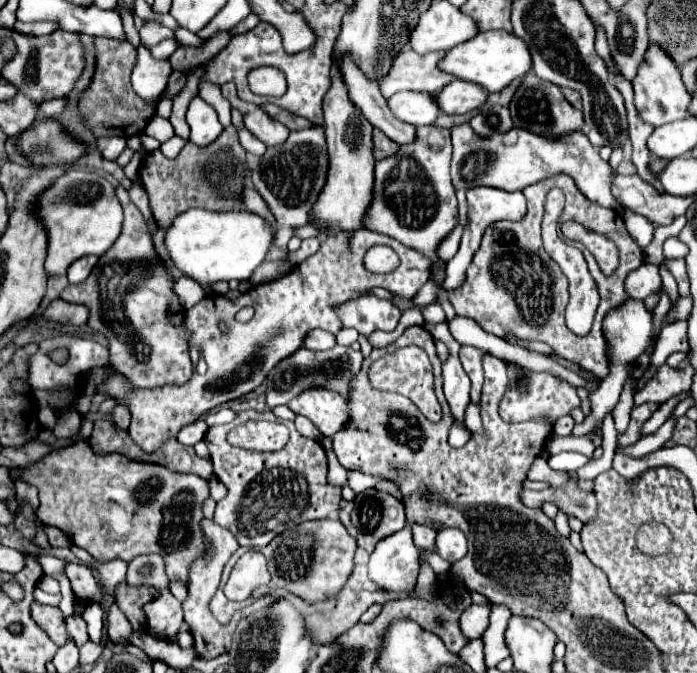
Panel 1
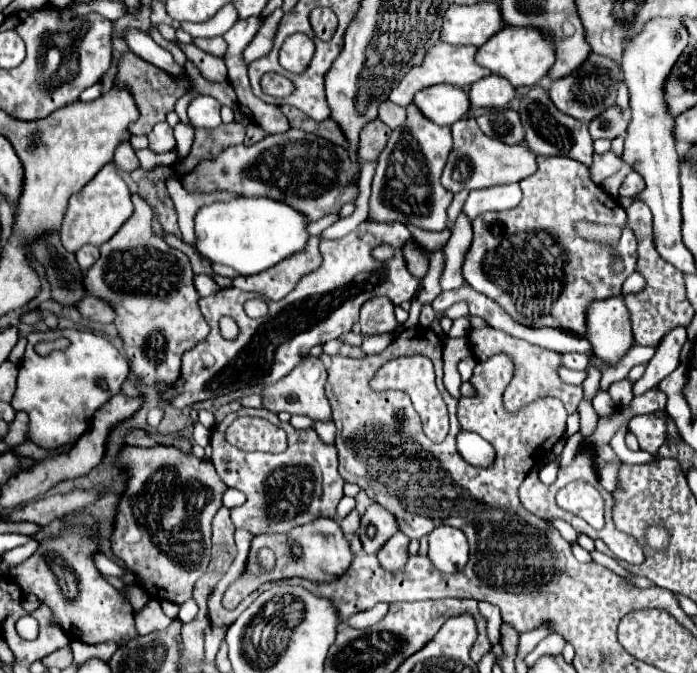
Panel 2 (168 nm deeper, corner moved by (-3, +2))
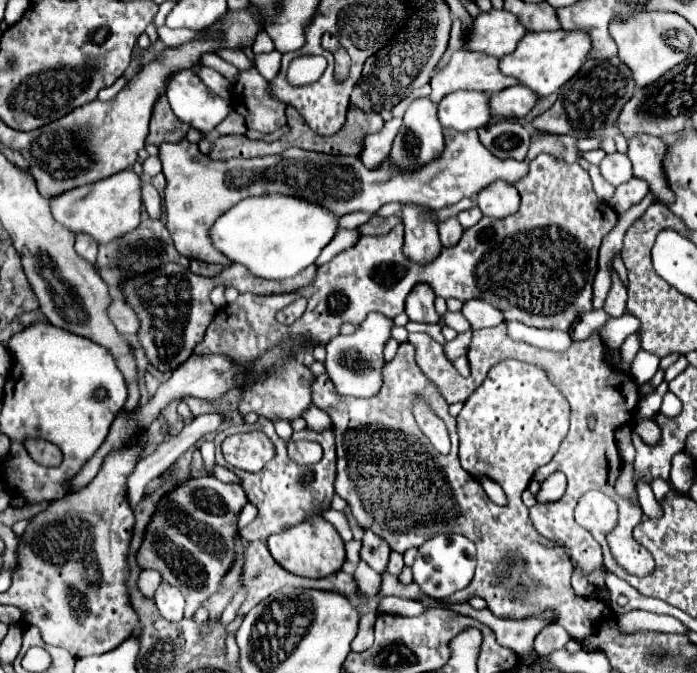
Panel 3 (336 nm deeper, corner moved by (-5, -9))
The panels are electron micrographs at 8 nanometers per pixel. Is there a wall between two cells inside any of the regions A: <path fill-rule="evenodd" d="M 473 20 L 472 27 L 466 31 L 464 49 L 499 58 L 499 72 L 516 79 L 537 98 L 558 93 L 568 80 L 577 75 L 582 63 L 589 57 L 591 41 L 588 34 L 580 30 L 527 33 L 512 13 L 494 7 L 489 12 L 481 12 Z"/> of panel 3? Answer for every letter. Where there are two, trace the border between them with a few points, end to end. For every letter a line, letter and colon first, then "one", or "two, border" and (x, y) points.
A: two, border (526, 32), (518, 40), (515, 47), (499, 59)

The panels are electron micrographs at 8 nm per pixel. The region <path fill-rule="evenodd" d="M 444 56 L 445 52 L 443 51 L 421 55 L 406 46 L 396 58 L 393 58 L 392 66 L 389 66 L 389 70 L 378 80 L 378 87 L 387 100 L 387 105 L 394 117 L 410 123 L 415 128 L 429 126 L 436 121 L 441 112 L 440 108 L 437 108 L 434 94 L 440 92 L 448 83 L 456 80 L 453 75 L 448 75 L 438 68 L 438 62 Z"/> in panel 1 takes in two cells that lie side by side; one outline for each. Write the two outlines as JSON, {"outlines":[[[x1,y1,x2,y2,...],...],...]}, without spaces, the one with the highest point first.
{"outlines":[[[408,46,393,58,392,66,378,80,378,87,385,100,402,91,437,94,456,78,438,68,445,52,421,55]],[[402,91,389,97,387,105,394,117,416,127,429,126,440,115,434,94]]]}

